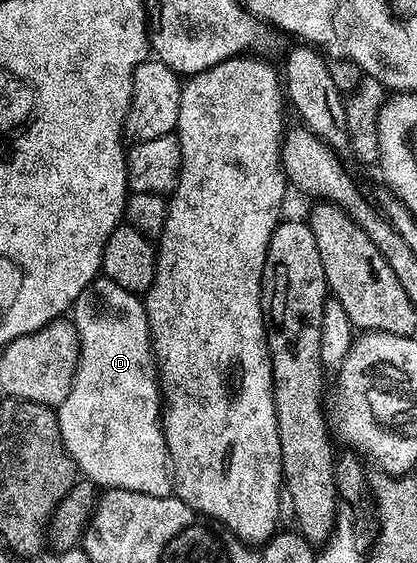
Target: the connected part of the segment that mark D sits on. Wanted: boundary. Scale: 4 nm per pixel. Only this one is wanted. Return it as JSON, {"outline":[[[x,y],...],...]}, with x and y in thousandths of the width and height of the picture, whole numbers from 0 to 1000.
{"outline":[[[242,488],[194,519],[189,531],[180,531],[170,568],[185,583],[194,629],[170,694],[161,709],[134,721],[156,799],[187,835],[235,865],[312,869],[374,883],[408,881],[415,851],[396,764],[386,760],[386,686],[376,675],[376,643],[367,631],[367,604],[357,593],[345,533],[314,517],[295,517],[295,510]]]}

